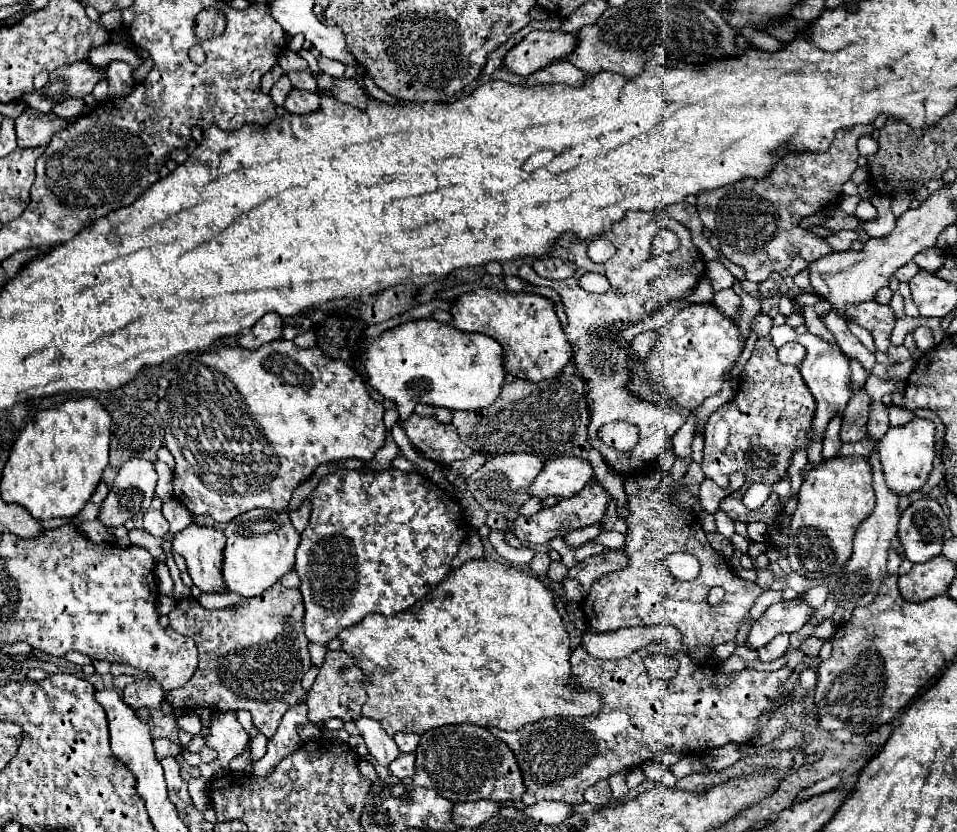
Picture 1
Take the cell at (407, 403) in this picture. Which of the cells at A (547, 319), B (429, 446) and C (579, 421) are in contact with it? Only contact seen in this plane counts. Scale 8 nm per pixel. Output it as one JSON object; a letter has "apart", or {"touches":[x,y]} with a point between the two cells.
{"A":{"touches":[486,335]},"B":{"touches":[412,443]},"C":{"touches":[483,407]}}

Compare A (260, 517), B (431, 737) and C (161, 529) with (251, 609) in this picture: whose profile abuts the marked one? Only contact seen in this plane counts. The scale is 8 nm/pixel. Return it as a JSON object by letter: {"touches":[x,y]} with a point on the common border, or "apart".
{"A":{"touches":[263,591]},"B":"apart","C":"apart"}

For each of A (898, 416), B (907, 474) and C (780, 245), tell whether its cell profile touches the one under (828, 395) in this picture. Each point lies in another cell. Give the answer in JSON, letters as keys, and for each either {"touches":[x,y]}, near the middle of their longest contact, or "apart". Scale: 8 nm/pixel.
{"A":"apart","B":"apart","C":"apart"}

